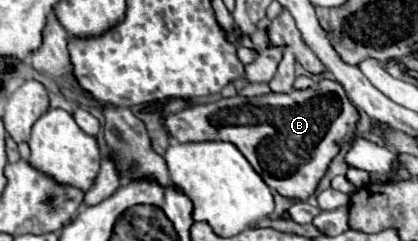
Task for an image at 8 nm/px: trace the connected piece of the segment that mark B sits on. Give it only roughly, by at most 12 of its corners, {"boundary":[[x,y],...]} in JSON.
{"boundary":[[335,79],[193,105],[179,143],[229,141],[309,199],[359,111]]}

